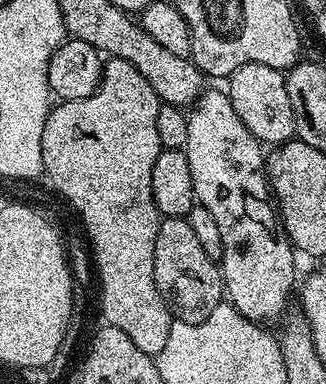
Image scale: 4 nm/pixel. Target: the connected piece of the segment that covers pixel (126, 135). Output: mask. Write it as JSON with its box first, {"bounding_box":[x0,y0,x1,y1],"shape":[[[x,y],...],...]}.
{"bounding_box":[42,58,172,358],"shape":[[[110,58],[102,65],[102,80],[98,83],[98,89],[88,98],[63,100],[51,107],[44,122],[44,134],[42,135],[42,171],[45,179],[50,179],[51,186],[74,207],[74,212],[82,219],[82,228],[86,231],[87,238],[90,239],[90,252],[94,255],[94,268],[98,271],[98,288],[102,291],[98,296],[98,304],[102,307],[103,318],[106,319],[103,321],[111,328],[124,330],[124,334],[128,334],[128,338],[132,338],[134,345],[140,346],[140,350],[144,350],[144,354],[155,358],[160,354],[160,350],[164,350],[164,345],[168,343],[168,334],[172,323],[172,313],[167,308],[154,277],[154,247],[156,246],[160,213],[152,198],[152,166],[156,166],[156,158],[164,150],[160,136],[156,134],[156,114],[159,107],[158,95],[152,90],[152,86],[148,86],[148,82],[136,70],[136,66],[132,66],[127,60]]]}

